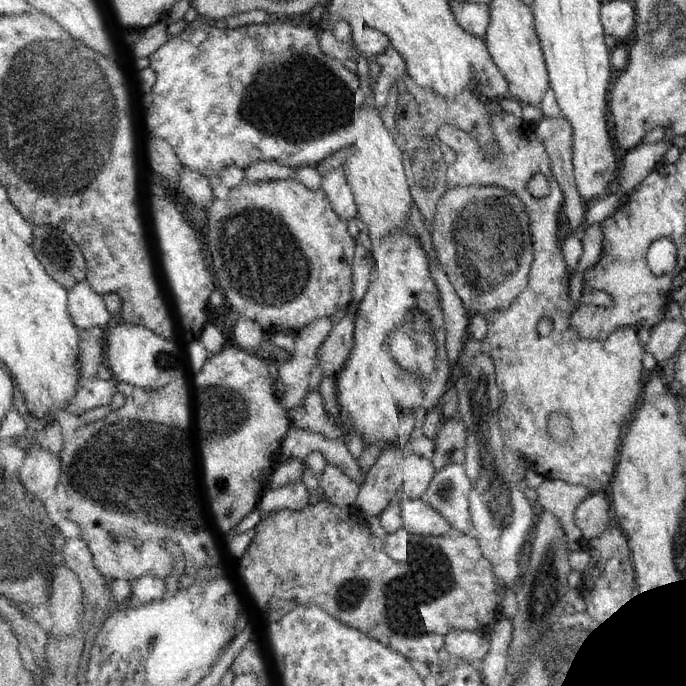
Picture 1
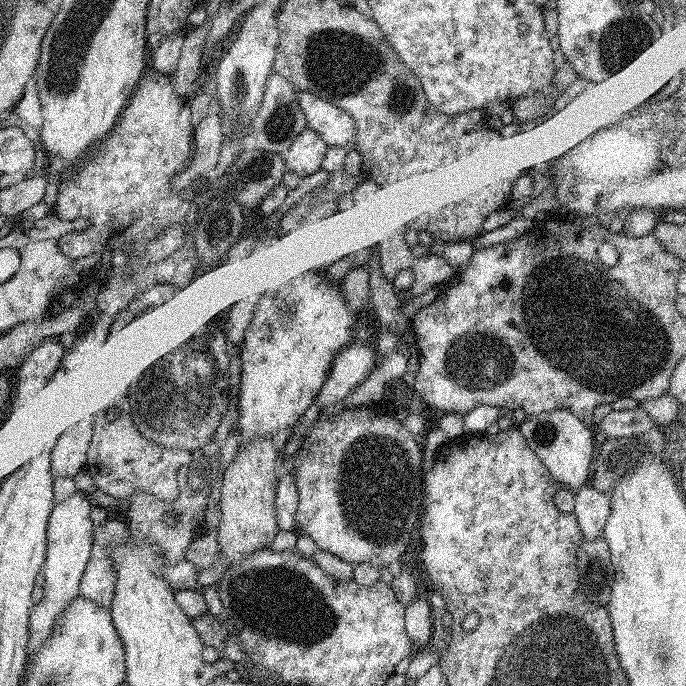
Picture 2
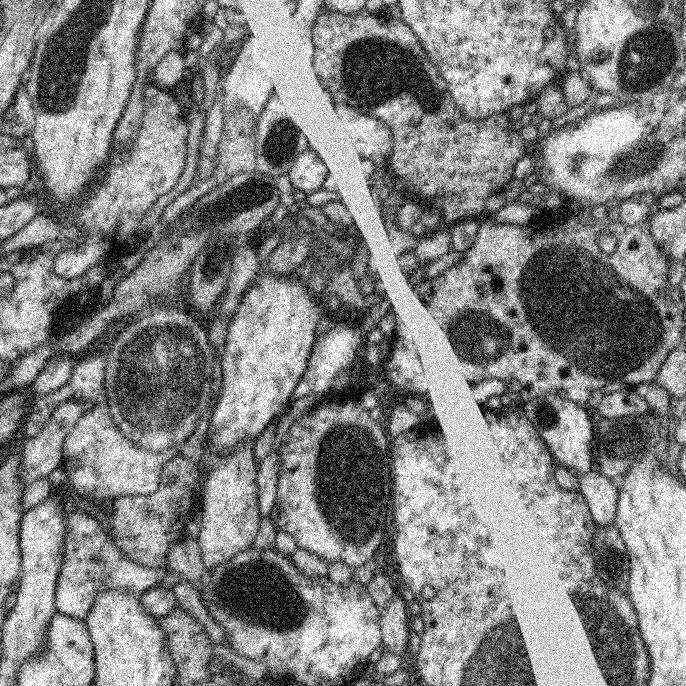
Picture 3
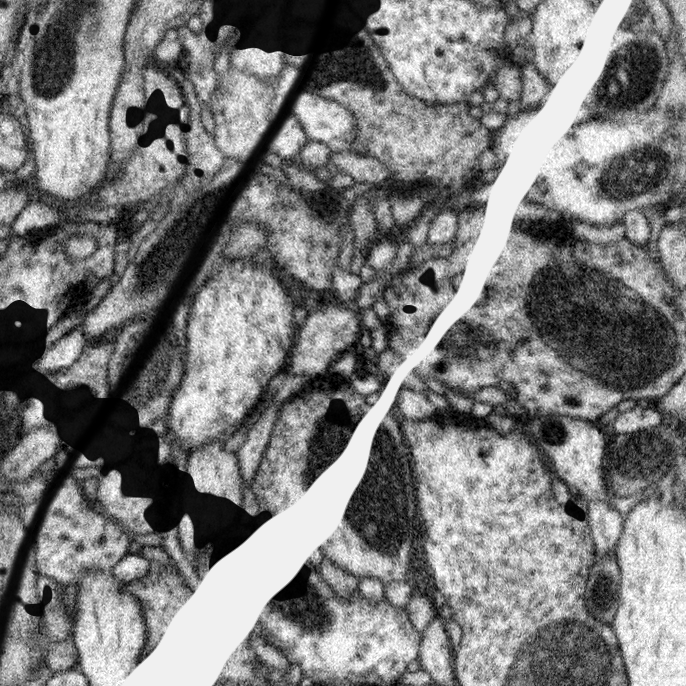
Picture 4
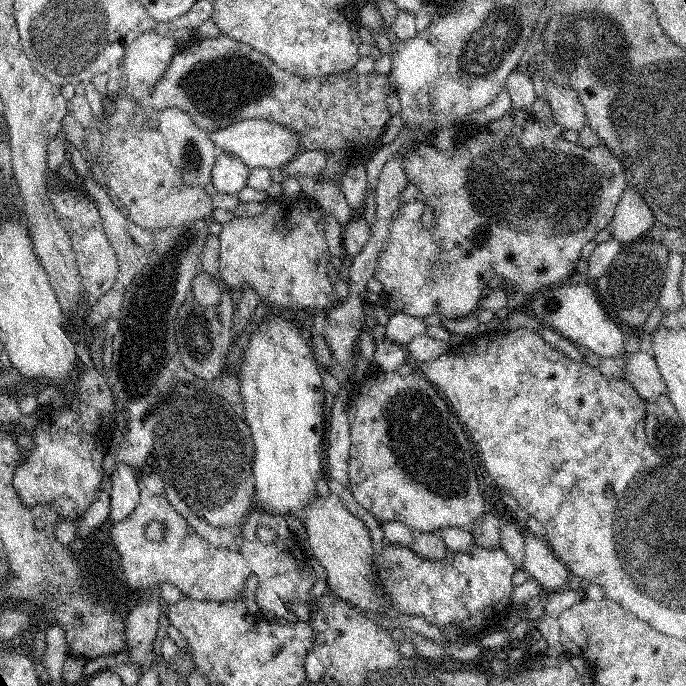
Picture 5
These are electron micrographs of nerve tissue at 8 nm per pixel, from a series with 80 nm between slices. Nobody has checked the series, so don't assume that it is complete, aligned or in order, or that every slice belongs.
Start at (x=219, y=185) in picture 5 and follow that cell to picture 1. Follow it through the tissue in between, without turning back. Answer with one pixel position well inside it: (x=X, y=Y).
(x=414, y=475)

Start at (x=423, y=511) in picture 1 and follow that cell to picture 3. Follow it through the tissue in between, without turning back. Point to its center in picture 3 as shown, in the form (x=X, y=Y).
(x=369, y=138)

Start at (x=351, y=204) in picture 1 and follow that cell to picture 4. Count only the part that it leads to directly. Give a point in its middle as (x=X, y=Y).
(x=250, y=455)

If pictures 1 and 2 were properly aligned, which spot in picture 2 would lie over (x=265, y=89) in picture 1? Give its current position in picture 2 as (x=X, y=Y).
(x=305, y=634)

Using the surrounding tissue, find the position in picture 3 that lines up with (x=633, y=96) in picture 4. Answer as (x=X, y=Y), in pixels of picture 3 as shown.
(x=643, y=86)

